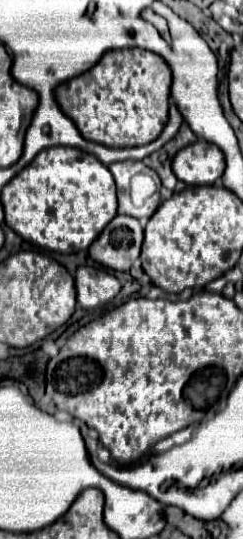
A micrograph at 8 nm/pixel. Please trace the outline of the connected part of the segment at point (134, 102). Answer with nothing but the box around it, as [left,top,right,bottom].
[56,48,172,148]

